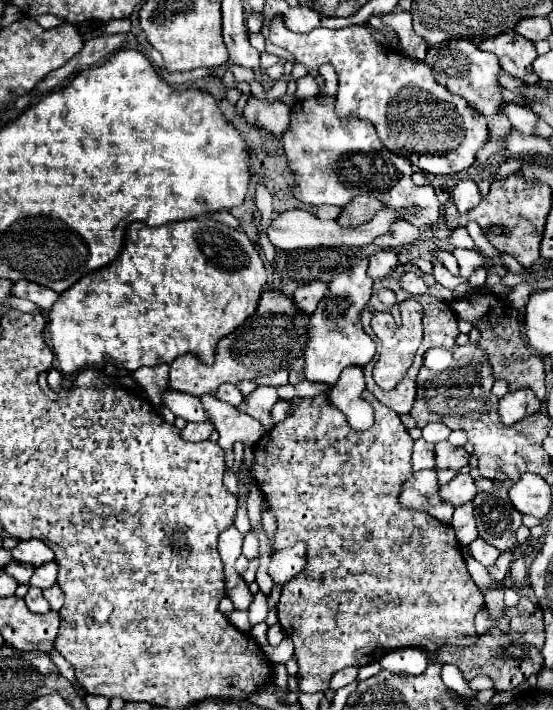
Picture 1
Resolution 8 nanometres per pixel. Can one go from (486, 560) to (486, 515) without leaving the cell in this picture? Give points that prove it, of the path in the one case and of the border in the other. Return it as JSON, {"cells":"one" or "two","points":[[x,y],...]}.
{"cells":"two","points":[[479,537],[483,538],[483,540],[487,542],[487,544],[491,544],[491,546],[495,546],[495,548],[498,548],[502,553]]}

